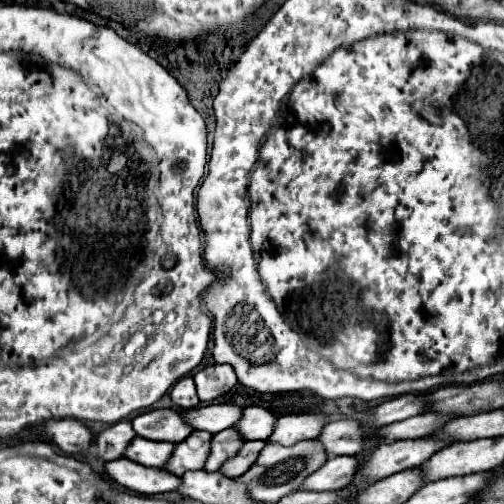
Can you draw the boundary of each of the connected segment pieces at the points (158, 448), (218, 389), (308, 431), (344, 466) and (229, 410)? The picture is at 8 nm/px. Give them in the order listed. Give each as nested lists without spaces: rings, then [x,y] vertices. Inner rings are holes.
[[[134,437],[132,445],[124,451],[126,459],[132,459],[140,465],[148,465],[148,467],[162,467],[166,463],[166,459],[170,457],[174,445],[166,443],[166,441],[150,441],[144,437]]]
[[[210,365],[194,375],[200,401],[212,401],[236,385],[236,373],[230,365]]]
[[[284,415],[276,421],[272,435],[266,439],[268,443],[278,443],[284,447],[294,445],[296,441],[316,439],[324,427],[324,415]]]
[[[332,457],[318,471],[308,475],[306,481],[302,481],[300,489],[302,491],[338,491],[338,489],[344,489],[352,481],[356,467],[358,467],[356,457]]]
[[[202,405],[194,407],[190,411],[182,411],[184,421],[196,429],[196,431],[208,431],[208,433],[220,433],[234,425],[240,419],[240,407],[236,405]]]

